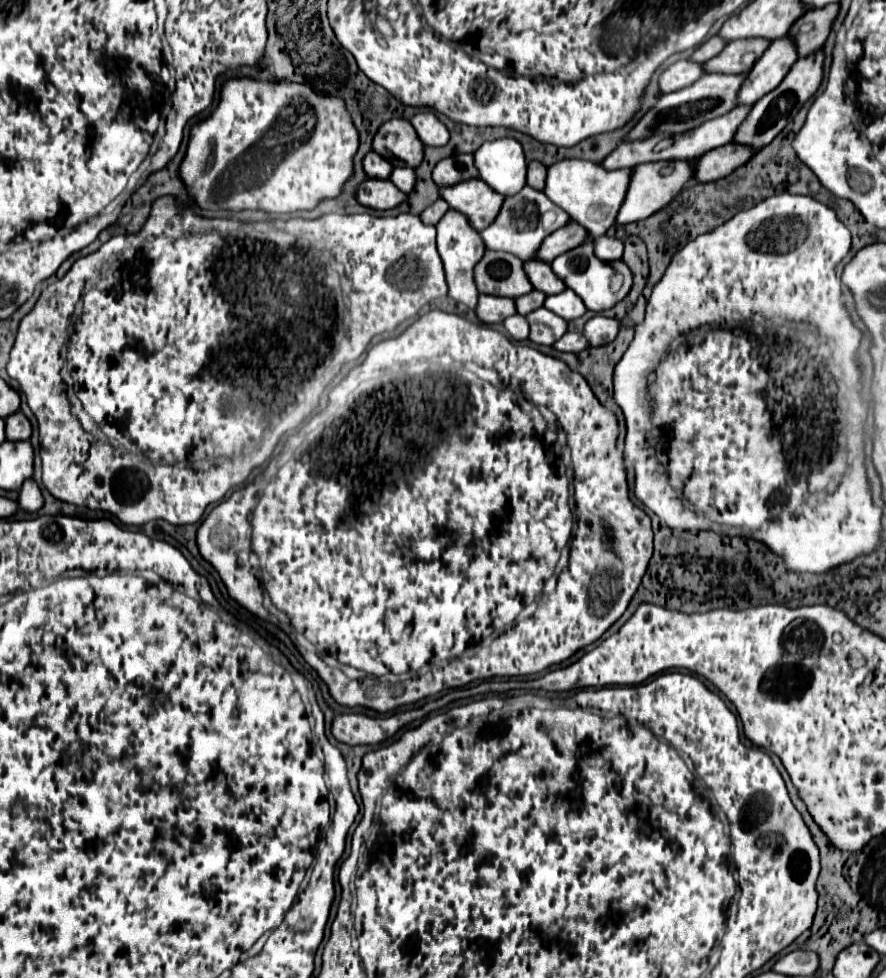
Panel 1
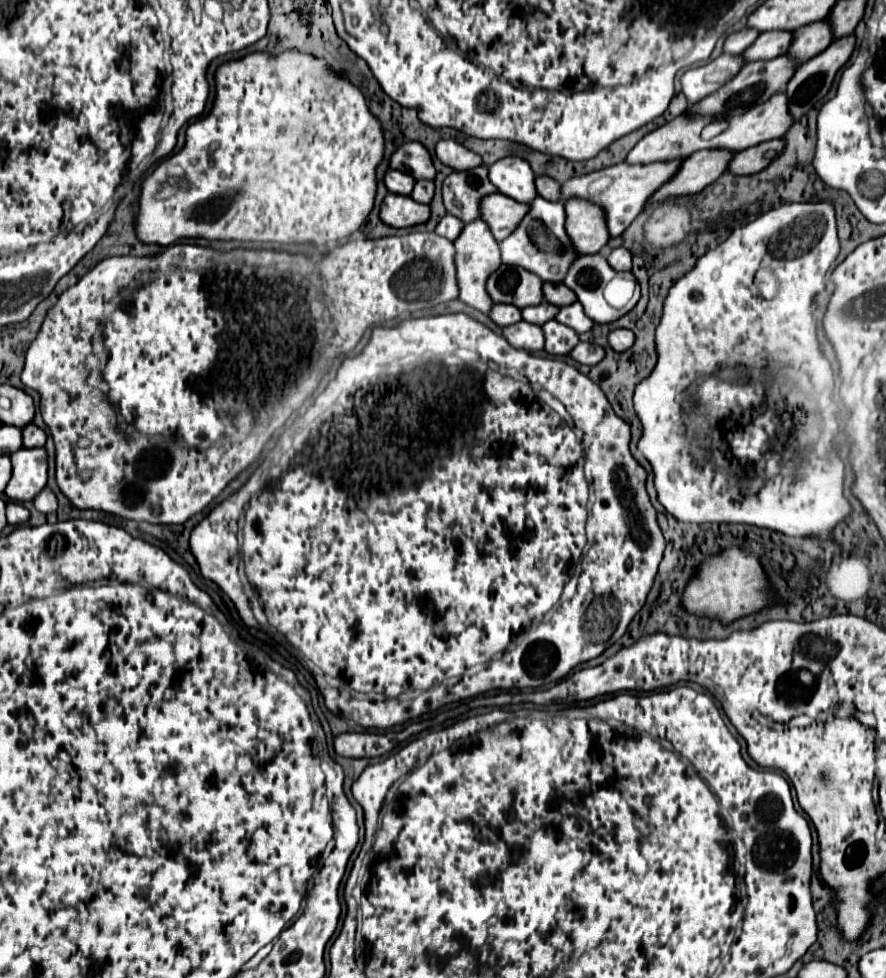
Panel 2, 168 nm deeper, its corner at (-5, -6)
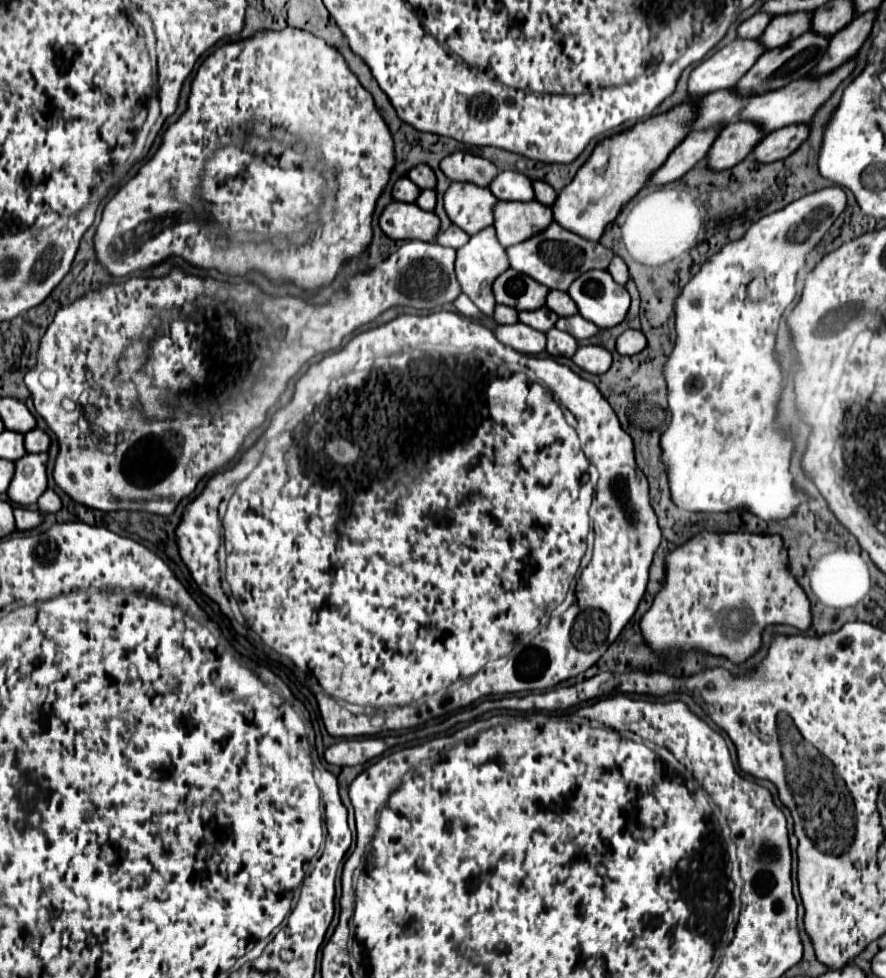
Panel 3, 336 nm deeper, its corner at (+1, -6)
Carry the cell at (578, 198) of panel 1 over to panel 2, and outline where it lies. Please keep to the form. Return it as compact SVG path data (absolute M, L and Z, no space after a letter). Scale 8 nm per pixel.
M679 160L673 162L657 162L657 164L625 164L619 162L615 166L609 168L601 168L597 172L591 174L583 174L583 176L573 176L569 180L565 180L565 184L561 184L561 202L565 204L571 198L581 198L587 202L593 202L595 206L599 206L605 214L605 224L609 230L609 236L621 236L623 230L637 218L637 214L643 210L647 198L653 194L653 188L663 186L679 168Z

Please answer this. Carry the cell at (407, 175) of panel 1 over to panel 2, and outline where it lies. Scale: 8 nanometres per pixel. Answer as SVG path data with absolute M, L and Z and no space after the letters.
M417 180L415 182L415 188L411 192L411 198L415 202L421 202L421 204L429 204L431 198L433 198L433 182L431 180Z

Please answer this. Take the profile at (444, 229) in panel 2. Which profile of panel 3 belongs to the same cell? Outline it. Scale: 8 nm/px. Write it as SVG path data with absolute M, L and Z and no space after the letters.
M451 224L445 232L441 232L439 234L439 238L437 238L437 242L441 244L441 246L449 246L449 248L461 248L463 244L467 244L467 240L469 240L469 234L467 232L463 232L461 228L457 228L455 224Z

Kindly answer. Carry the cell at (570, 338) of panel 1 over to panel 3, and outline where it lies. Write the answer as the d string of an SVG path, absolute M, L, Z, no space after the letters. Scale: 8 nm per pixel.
M587 344L587 346L581 346L575 356L573 356L573 362L585 370L585 372L591 372L591 374L603 374L611 368L611 352L605 350L603 346L595 346L595 344Z

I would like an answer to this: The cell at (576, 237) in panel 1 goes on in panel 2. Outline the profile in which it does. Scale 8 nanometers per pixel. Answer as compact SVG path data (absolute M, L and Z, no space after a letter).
M575 198L565 202L565 212L565 228L573 248L577 248L577 254L595 254L607 244L609 232L601 208Z

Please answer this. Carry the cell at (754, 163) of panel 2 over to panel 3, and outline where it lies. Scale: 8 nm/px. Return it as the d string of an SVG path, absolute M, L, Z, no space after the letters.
M793 124L767 134L753 150L759 162L775 162L793 154L809 136L809 124Z

